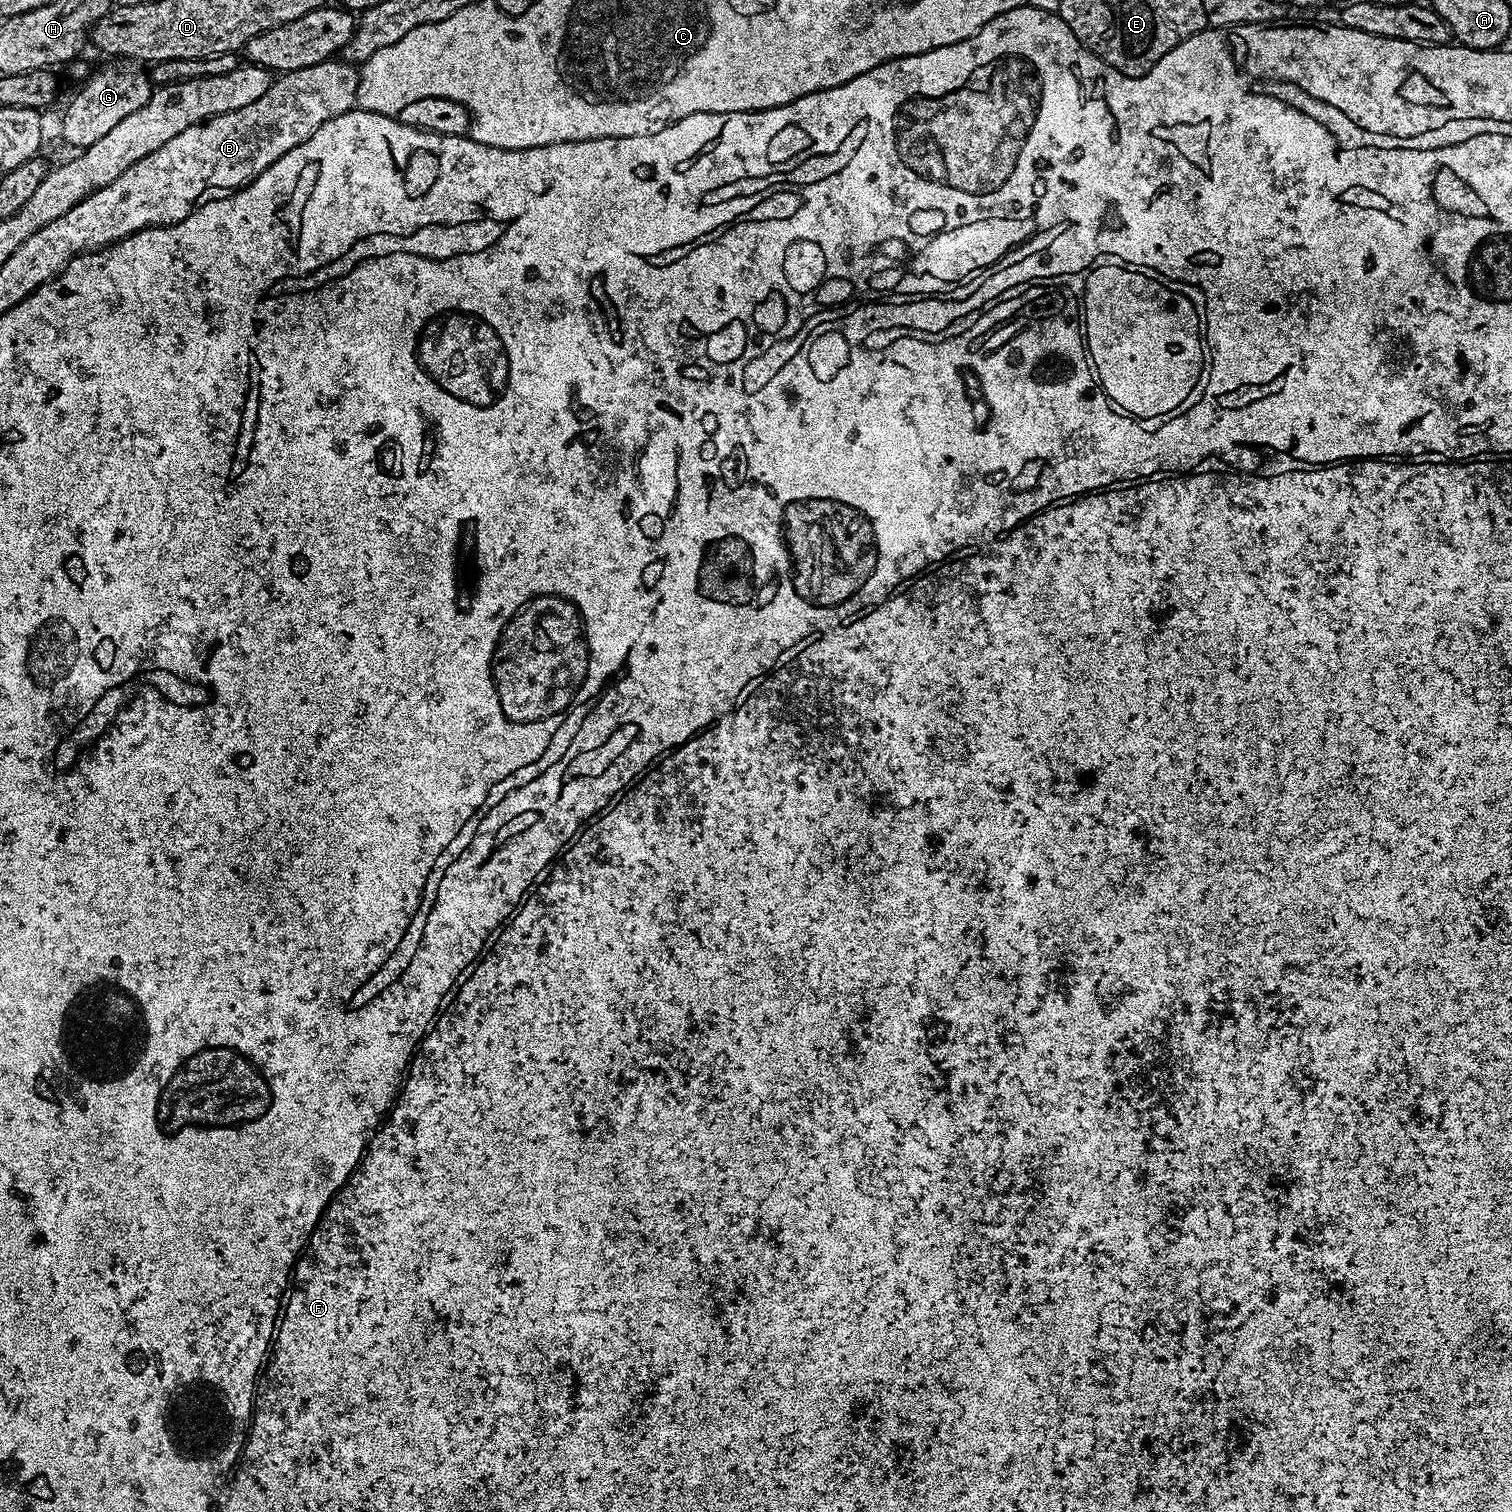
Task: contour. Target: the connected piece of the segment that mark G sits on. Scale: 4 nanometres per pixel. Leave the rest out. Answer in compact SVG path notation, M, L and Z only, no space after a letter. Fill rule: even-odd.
M112 62L109 68L100 68L92 77L89 75L83 81L85 84L81 86L80 93L69 102L60 128L64 131L65 142L73 144L73 149L83 150L94 146L94 142L114 130L122 118L130 118L134 110L142 110L142 106L150 102L154 85L149 73L139 72L136 68L123 68L120 64L123 63Z

